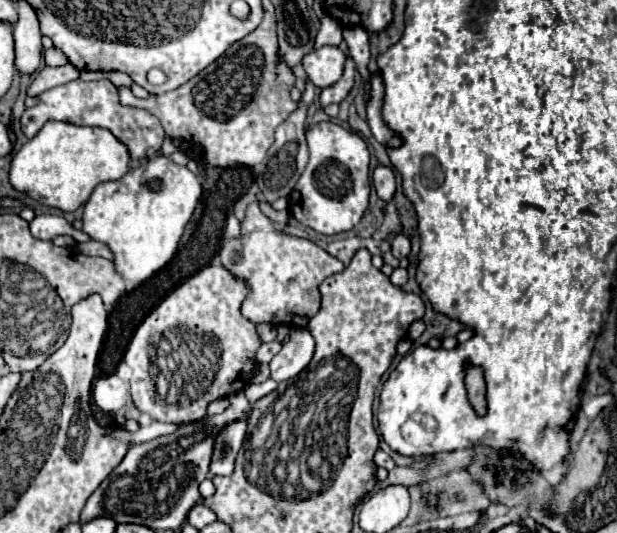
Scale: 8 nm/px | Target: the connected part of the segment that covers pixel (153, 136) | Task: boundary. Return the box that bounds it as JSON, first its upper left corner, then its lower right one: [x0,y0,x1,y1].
[20,79,166,161]

